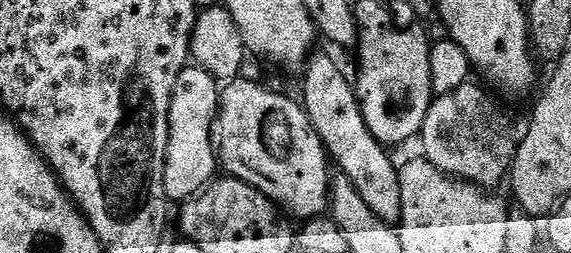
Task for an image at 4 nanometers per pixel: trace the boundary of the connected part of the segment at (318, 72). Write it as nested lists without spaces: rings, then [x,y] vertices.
[[[313,52],[303,66],[304,97],[302,104],[314,131],[322,139],[331,164],[341,169],[346,180],[362,197],[366,207],[378,219],[395,226],[402,211],[402,191],[400,190],[400,170],[397,162],[392,162],[389,150],[370,135],[366,119],[360,110],[353,82],[336,66],[336,61],[328,53]]]

